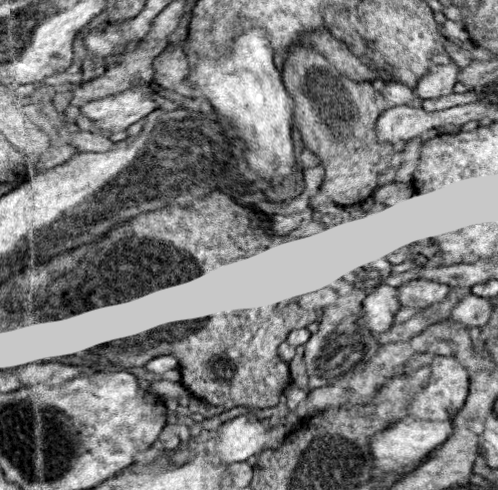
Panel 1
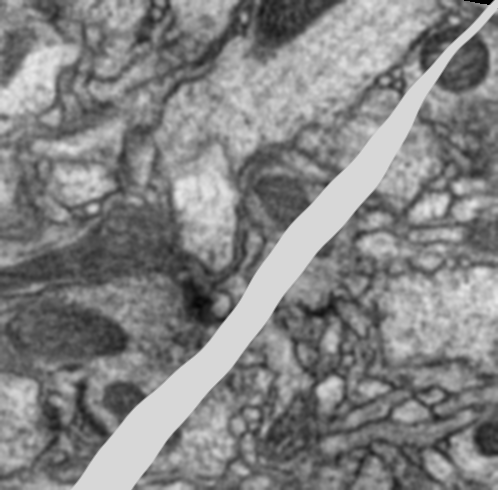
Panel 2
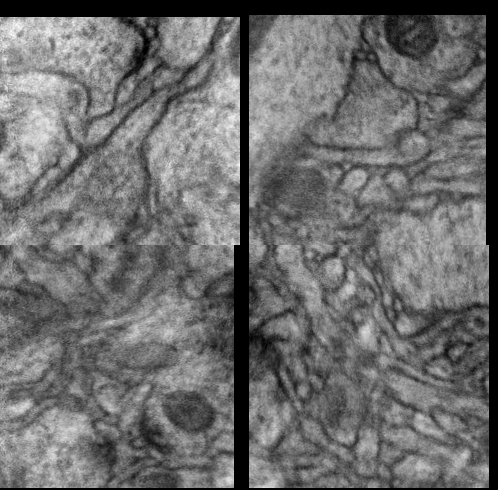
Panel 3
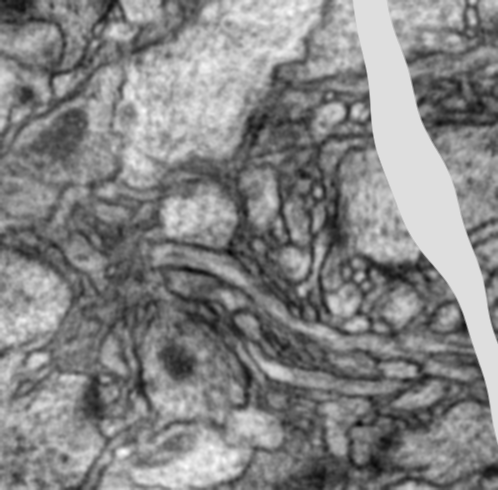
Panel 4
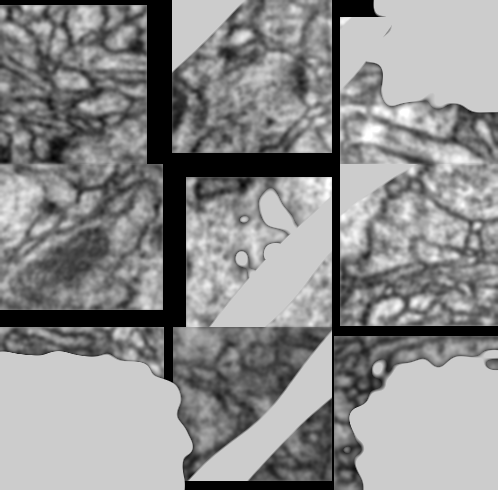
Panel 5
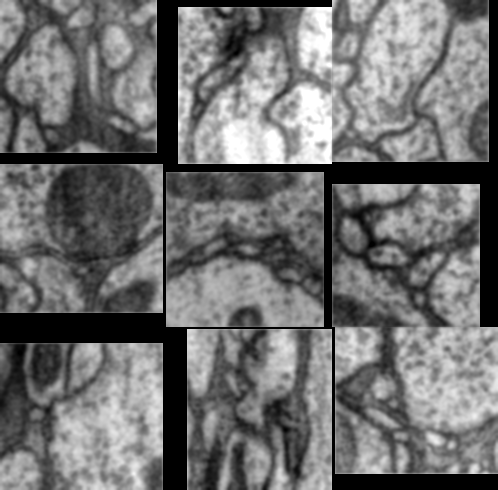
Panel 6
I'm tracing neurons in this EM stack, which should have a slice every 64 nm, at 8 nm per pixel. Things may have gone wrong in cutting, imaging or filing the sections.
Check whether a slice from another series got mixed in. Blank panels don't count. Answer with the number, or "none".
6

